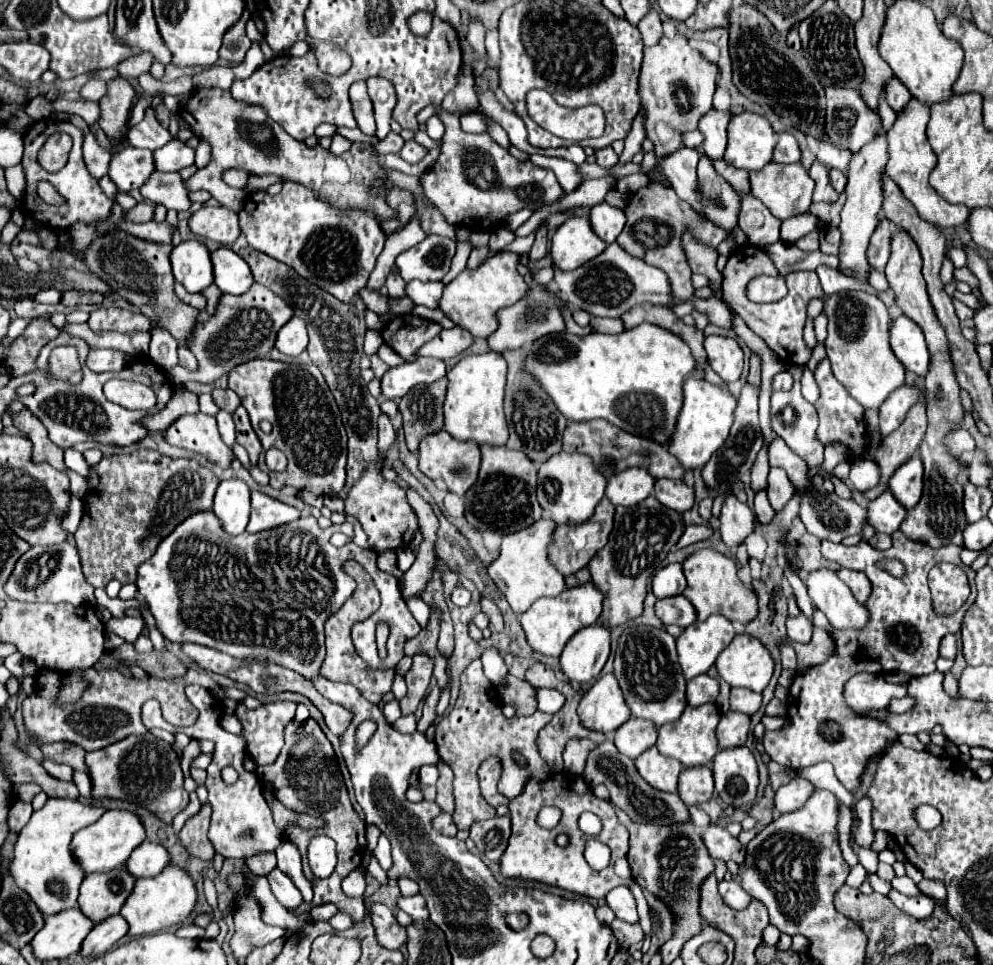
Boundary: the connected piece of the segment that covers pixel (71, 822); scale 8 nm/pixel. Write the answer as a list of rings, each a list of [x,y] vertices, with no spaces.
[[[47,799],[47,803],[39,809],[39,811],[33,811],[29,823],[21,829],[19,833],[19,839],[15,843],[15,859],[11,863],[11,875],[15,879],[15,883],[27,891],[31,895],[31,899],[37,903],[37,907],[41,909],[41,913],[45,917],[49,915],[55,915],[59,911],[65,911],[65,909],[71,909],[71,907],[77,907],[77,895],[79,895],[79,885],[81,881],[85,879],[85,871],[81,869],[81,865],[77,863],[77,859],[73,857],[71,849],[69,849],[69,843],[73,839],[73,835],[95,823],[101,815],[105,813],[103,807],[95,807],[95,805],[89,805],[89,803],[81,803],[77,799]]]

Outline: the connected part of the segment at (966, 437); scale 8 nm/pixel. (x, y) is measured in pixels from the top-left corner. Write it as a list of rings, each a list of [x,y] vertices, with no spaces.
[[[961,429],[961,431],[955,431],[953,435],[947,437],[947,445],[949,445],[951,453],[959,457],[959,455],[971,453],[975,449],[975,439],[967,429]]]

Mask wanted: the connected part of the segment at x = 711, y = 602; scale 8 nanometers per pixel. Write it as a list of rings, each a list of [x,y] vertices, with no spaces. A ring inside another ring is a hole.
[[[701,549],[693,553],[685,563],[683,571],[687,577],[687,589],[683,595],[693,603],[697,609],[697,619],[703,621],[709,615],[725,615],[729,621],[739,621],[739,623],[749,623],[757,617],[757,593],[741,583],[737,577],[737,565],[733,559],[713,551],[713,549]]]

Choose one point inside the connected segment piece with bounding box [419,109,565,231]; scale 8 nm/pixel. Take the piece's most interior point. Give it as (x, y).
(475, 183)

